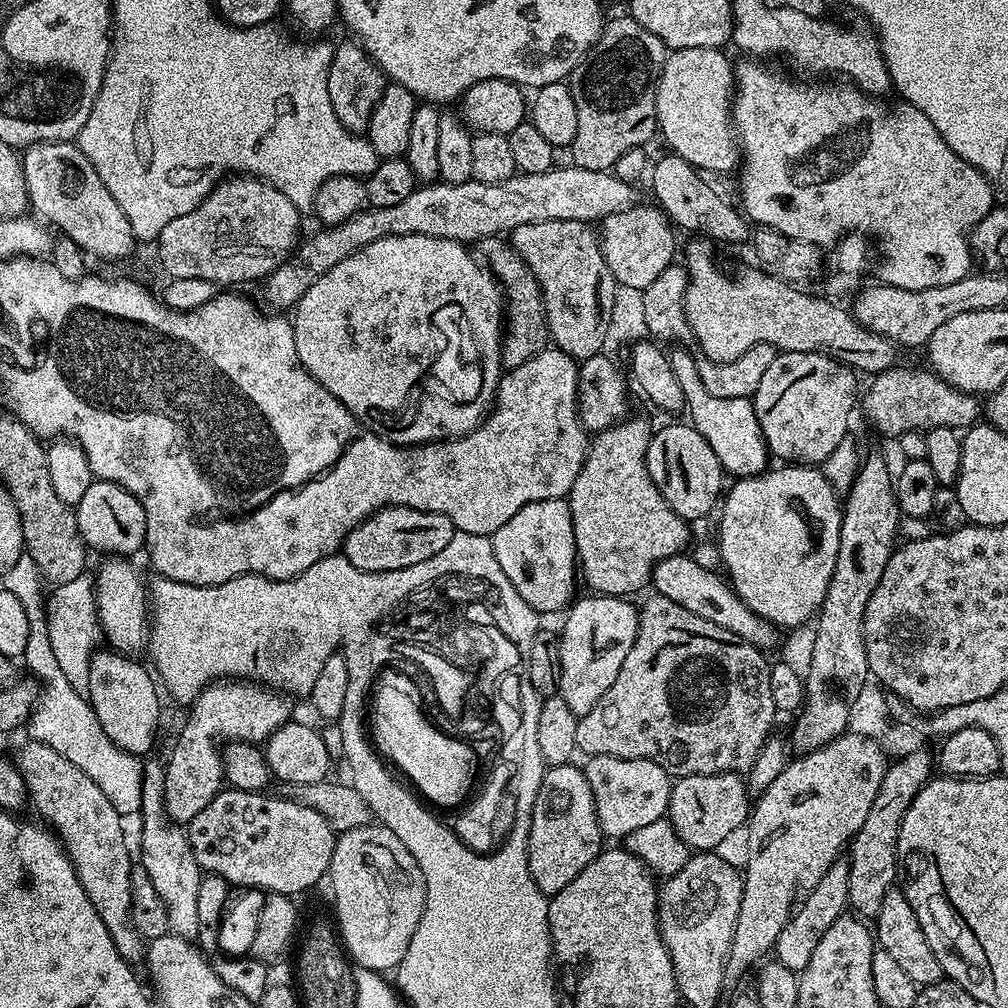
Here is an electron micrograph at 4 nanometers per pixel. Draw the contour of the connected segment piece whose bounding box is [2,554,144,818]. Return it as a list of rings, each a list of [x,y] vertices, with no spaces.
[[[26,554],[14,562],[14,566],[2,578],[2,587],[15,594],[18,602],[26,610],[26,618],[30,618],[30,639],[26,642],[26,650],[22,663],[29,668],[42,687],[38,692],[36,707],[28,718],[26,732],[37,744],[50,746],[50,750],[58,750],[62,758],[67,758],[87,774],[101,788],[102,794],[110,798],[110,806],[120,812],[121,817],[136,816],[142,806],[142,774],[144,764],[139,755],[132,755],[126,749],[118,747],[99,725],[87,696],[80,696],[70,682],[66,682],[58,662],[54,659],[54,650],[50,646],[50,634],[46,619],[46,596],[40,593],[42,577],[38,566]]]

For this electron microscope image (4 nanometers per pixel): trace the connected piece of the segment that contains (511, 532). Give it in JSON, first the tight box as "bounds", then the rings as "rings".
{"bounds":[490,499,578,614],"rings":[[[567,499],[530,502],[530,506],[522,506],[522,510],[518,510],[518,514],[514,514],[514,518],[506,522],[506,526],[493,532],[490,539],[494,546],[494,558],[498,558],[498,566],[502,566],[502,574],[510,578],[514,590],[522,594],[522,598],[537,614],[556,612],[559,608],[564,610],[573,603],[572,587],[575,586],[576,580],[578,584],[578,557]]]}

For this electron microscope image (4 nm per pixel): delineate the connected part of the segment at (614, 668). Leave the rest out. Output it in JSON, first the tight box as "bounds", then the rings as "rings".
{"bounds":[558,594,640,718],"rings":[[[588,594],[585,600],[577,599],[567,609],[564,633],[559,633],[560,642],[560,686],[558,694],[574,710],[577,718],[585,716],[610,690],[610,682],[618,678],[630,646],[640,629],[640,613],[637,605],[628,598]]]}

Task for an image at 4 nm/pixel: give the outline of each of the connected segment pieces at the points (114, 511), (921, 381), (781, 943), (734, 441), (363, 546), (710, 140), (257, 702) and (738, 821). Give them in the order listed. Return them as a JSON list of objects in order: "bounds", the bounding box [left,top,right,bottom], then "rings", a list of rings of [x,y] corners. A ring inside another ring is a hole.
[{"bounds":[74,479,146,558],"rings":[[[93,479],[82,502],[74,505],[74,511],[80,536],[89,549],[108,552],[104,554],[112,558],[132,558],[139,548],[141,551],[145,547],[146,510],[142,510],[142,502],[122,486],[109,480]]]},{"bounds":[863,366,982,438],"rings":[[[893,366],[875,377],[872,389],[863,393],[864,416],[884,436],[898,438],[907,432],[928,433],[932,428],[946,426],[967,430],[982,416],[982,404],[971,392],[960,392],[950,387],[931,370]]]},{"bounds":[774,854,850,974],"rings":[[[842,854],[832,863],[830,870],[826,870],[826,874],[822,874],[822,878],[818,878],[816,885],[807,889],[806,895],[803,897],[804,905],[802,905],[802,900],[799,907],[788,917],[788,925],[778,934],[774,956],[779,964],[786,966],[791,972],[797,974],[803,972],[810,962],[810,956],[814,954],[814,948],[818,946],[822,934],[826,934],[826,930],[830,930],[832,923],[849,907],[849,890],[850,862],[848,856]]]},{"bounds":[668,346,770,478],"rings":[[[679,346],[671,349],[668,357],[674,378],[678,378],[678,386],[682,386],[686,416],[693,428],[710,442],[710,450],[718,454],[718,462],[725,473],[732,478],[759,476],[769,467],[770,453],[768,443],[764,441],[762,426],[758,426],[758,414],[749,398],[714,398],[706,386],[702,386],[702,378],[698,374],[698,366],[694,362],[692,352]]]},{"bounds":[342,508,458,572],"rings":[[[381,508],[373,516],[358,525],[344,539],[342,554],[358,570],[363,572],[389,572],[426,562],[443,550],[458,529],[446,518],[446,514],[427,512],[417,508]]]},{"bounds":[656,48,738,172],"rings":[[[677,48],[669,51],[664,69],[660,75],[660,85],[656,91],[656,118],[664,120],[692,120],[677,128],[668,128],[664,136],[675,155],[683,158],[697,170],[708,172],[728,172],[738,164],[738,141],[732,123],[732,102],[734,99],[734,64],[728,61],[727,51],[719,48]],[[704,120],[712,120],[712,128]]]},{"bounds":[164,679,292,826],"rings":[[[227,679],[223,682],[213,682],[196,697],[191,705],[192,713],[176,740],[168,760],[164,764],[164,777],[166,778],[166,790],[164,791],[164,809],[169,820],[184,826],[193,820],[215,796],[221,792],[224,779],[224,757],[219,742],[264,742],[269,736],[273,736],[283,724],[289,723],[292,712],[289,697],[267,686],[261,686],[256,682]]]},{"bounds":[668,772,750,850],"rings":[[[739,772],[709,776],[682,776],[672,785],[668,815],[674,830],[692,850],[716,850],[731,832],[745,827],[750,816],[750,793],[745,777]]]}]

